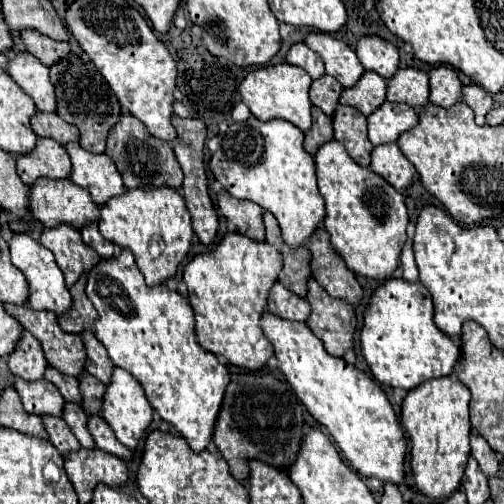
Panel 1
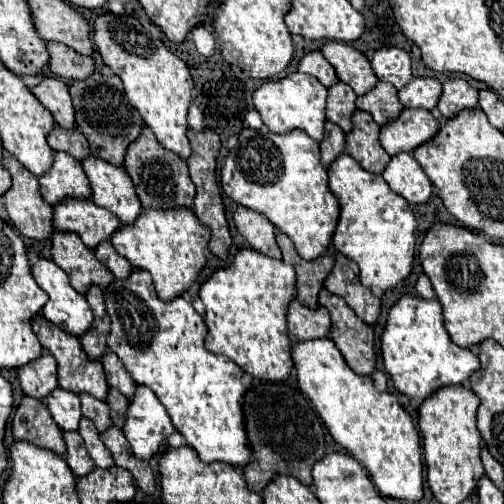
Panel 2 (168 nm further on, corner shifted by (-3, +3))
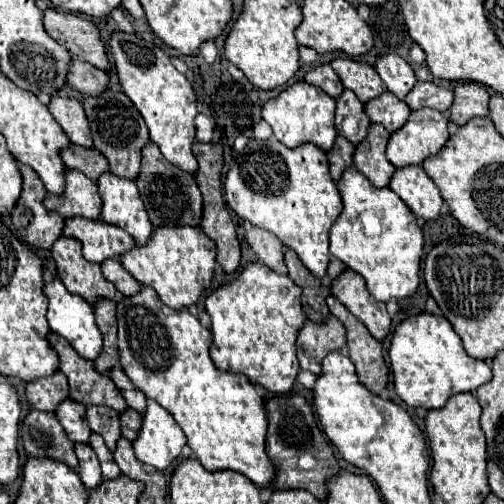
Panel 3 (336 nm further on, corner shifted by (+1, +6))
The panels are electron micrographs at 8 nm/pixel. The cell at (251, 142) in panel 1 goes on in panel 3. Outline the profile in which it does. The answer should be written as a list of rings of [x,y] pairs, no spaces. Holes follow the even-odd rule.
[[[271,138],[271,140],[267,140],[267,142],[263,142],[263,140],[251,140],[251,142],[247,144],[245,152],[235,158],[235,162],[231,164],[231,168],[229,168],[227,176],[225,176],[225,200],[227,200],[227,206],[229,206],[241,220],[245,220],[245,222],[249,222],[249,224],[253,224],[253,226],[259,226],[259,228],[263,228],[263,230],[267,230],[267,232],[273,232],[287,248],[291,248],[291,250],[301,258],[301,262],[309,268],[309,272],[311,272],[313,276],[323,278],[323,276],[327,274],[327,264],[329,264],[329,260],[331,260],[331,254],[329,254],[329,228],[331,228],[331,224],[337,220],[337,216],[341,214],[341,196],[339,196],[339,190],[337,190],[335,182],[333,182],[331,176],[329,176],[329,160],[327,160],[327,154],[325,154],[325,152],[319,152],[319,148],[315,148],[313,144],[301,144],[299,148],[287,148],[285,144],[281,144],[281,142],[275,140],[275,138]]]

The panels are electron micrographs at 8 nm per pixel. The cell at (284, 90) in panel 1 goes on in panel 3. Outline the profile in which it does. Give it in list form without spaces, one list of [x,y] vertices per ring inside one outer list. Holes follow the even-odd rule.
[[[297,82],[283,90],[277,98],[263,104],[263,118],[273,128],[273,134],[287,148],[297,148],[301,144],[315,144],[317,148],[329,152],[335,144],[335,100],[319,88],[311,88],[307,82]]]

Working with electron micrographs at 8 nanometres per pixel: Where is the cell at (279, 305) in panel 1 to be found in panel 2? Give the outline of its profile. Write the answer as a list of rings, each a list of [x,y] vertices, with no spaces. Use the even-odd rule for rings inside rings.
[[[293,299],[287,307],[287,327],[293,339],[317,339],[329,335],[329,313],[325,307],[309,309]]]

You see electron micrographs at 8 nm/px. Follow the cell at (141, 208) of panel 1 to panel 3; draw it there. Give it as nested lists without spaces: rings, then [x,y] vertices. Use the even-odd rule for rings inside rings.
[[[155,228],[155,236],[149,244],[139,246],[135,252],[127,252],[121,264],[143,286],[151,286],[163,304],[173,310],[183,310],[199,302],[203,292],[211,286],[215,272],[215,244],[203,234],[201,228]]]

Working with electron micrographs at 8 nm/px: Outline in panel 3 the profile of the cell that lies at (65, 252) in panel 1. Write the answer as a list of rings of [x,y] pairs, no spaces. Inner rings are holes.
[[[61,236],[53,244],[51,254],[57,264],[57,276],[71,294],[85,298],[91,306],[95,306],[99,298],[115,298],[115,286],[103,278],[99,264],[83,258],[79,240]]]

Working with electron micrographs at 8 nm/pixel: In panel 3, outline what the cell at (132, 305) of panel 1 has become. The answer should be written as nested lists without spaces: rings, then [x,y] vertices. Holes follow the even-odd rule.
[[[141,286],[141,292],[133,298],[121,298],[117,302],[119,322],[119,354],[121,368],[129,380],[147,396],[159,402],[181,426],[187,436],[189,448],[197,454],[197,460],[211,472],[235,470],[251,478],[257,486],[269,488],[275,480],[275,466],[265,452],[267,434],[267,410],[263,396],[247,380],[247,376],[235,376],[233,372],[219,372],[209,356],[211,332],[199,324],[199,320],[187,310],[173,312],[163,306],[155,290]]]

